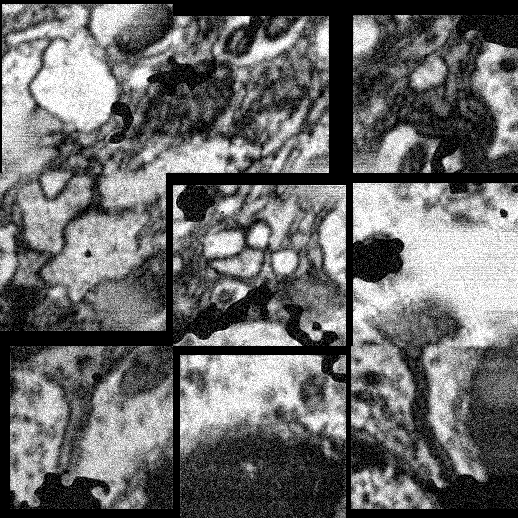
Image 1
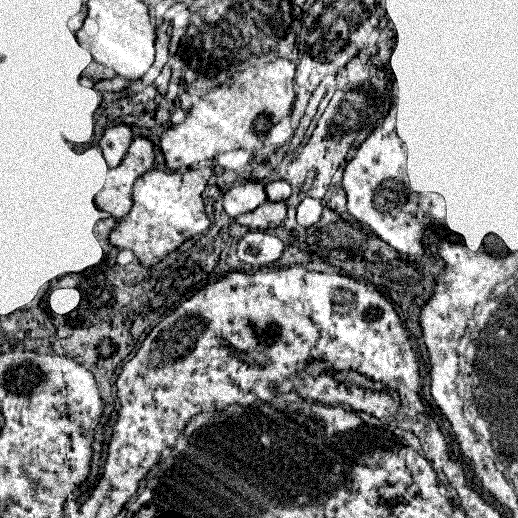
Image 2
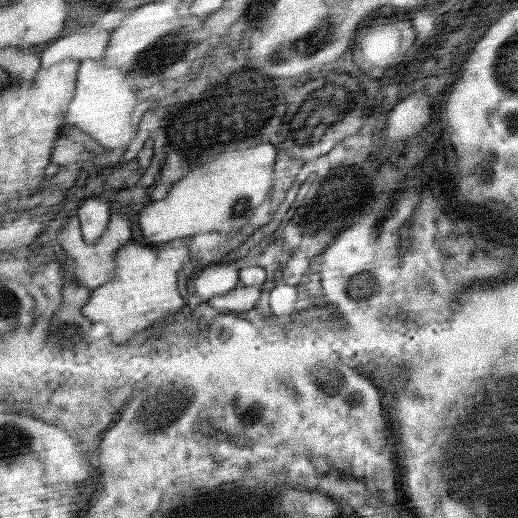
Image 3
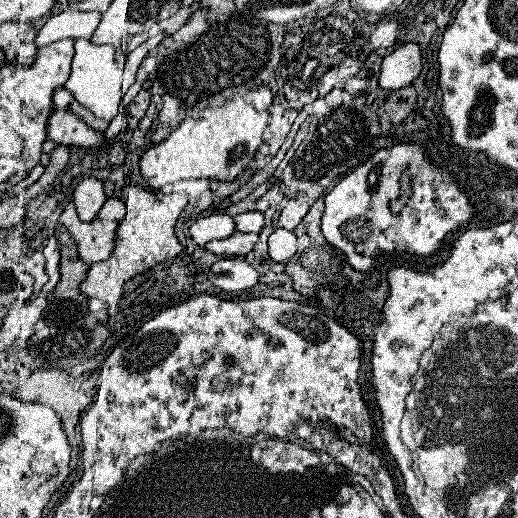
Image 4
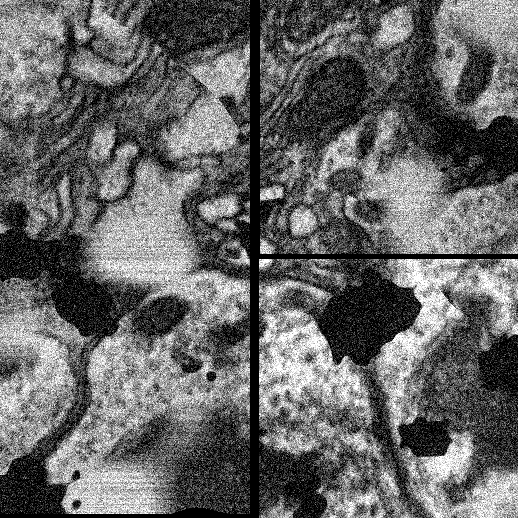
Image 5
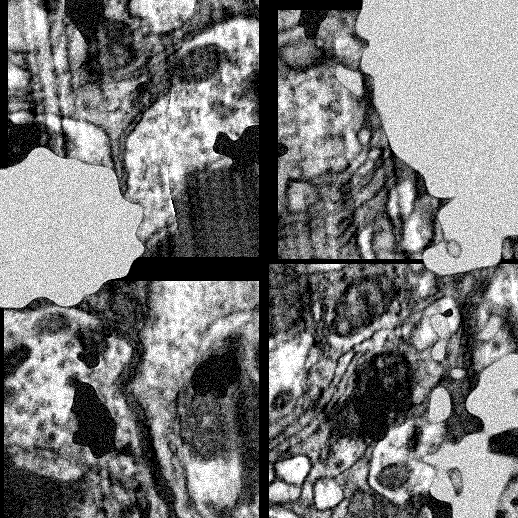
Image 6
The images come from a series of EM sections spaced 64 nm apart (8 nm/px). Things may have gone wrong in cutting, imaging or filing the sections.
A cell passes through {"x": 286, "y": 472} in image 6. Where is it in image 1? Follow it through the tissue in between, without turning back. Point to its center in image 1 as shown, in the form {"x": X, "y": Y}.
{"x": 258, "y": 236}

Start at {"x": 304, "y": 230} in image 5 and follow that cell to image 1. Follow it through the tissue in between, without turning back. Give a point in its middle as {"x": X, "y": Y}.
{"x": 285, "y": 261}

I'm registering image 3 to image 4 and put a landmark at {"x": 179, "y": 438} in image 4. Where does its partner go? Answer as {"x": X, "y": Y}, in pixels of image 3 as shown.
{"x": 199, "y": 492}

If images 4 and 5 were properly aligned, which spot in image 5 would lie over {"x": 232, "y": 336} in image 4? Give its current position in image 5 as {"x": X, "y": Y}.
{"x": 236, "y": 309}

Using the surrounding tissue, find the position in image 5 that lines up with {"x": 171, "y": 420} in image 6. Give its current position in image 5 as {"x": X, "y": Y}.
{"x": 404, "y": 399}

